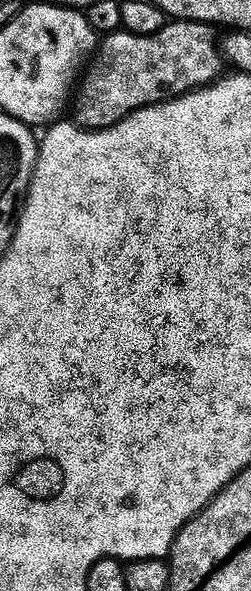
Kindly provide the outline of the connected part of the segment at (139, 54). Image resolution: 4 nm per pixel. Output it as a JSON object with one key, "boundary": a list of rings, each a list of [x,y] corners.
{"boundary":[[[170,20],[164,27],[163,31],[159,31],[155,35],[135,35],[134,33],[111,33],[104,38],[103,44],[98,48],[91,64],[86,68],[80,82],[79,88],[75,93],[75,109],[77,105],[76,124],[82,129],[109,129],[112,125],[117,125],[125,117],[130,117],[135,111],[146,109],[148,105],[162,105],[164,101],[173,101],[176,97],[183,97],[187,93],[192,93],[198,89],[206,88],[218,80],[223,73],[223,62],[221,59],[221,48],[219,46],[219,37],[214,26],[205,25],[201,21],[179,21]]]}

